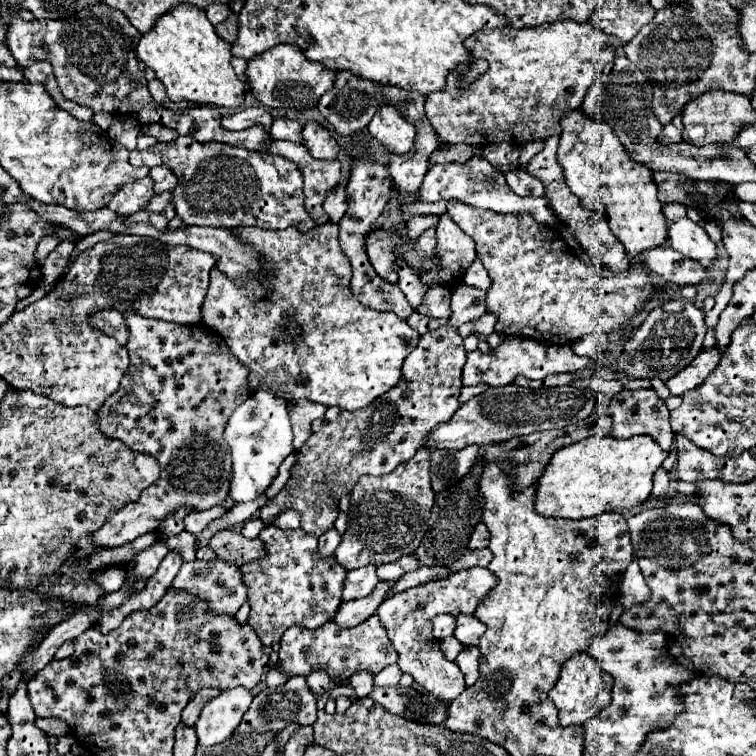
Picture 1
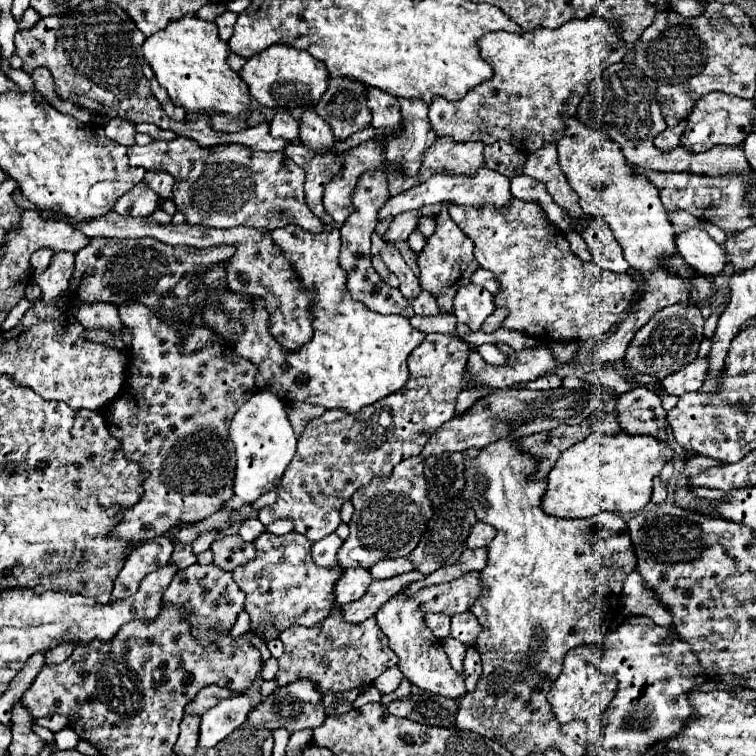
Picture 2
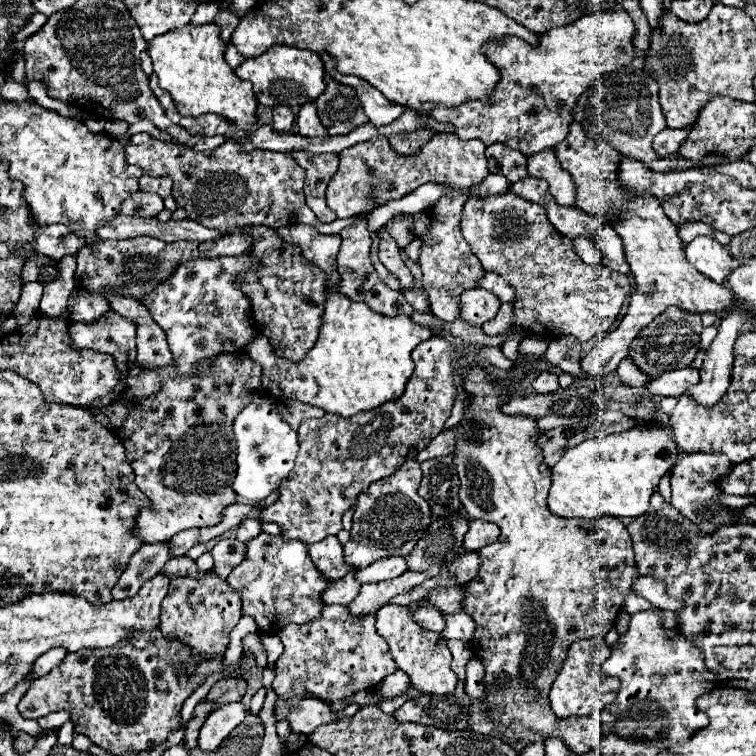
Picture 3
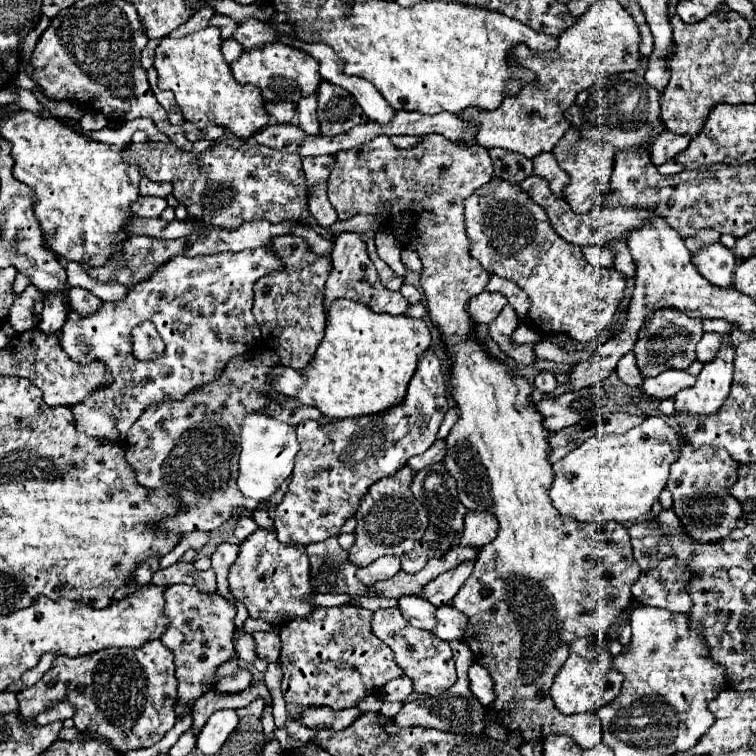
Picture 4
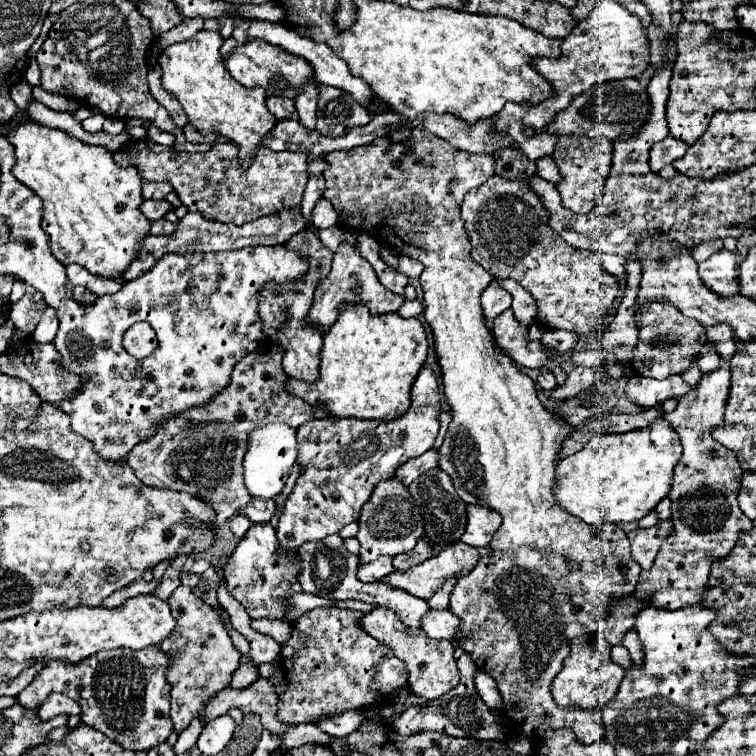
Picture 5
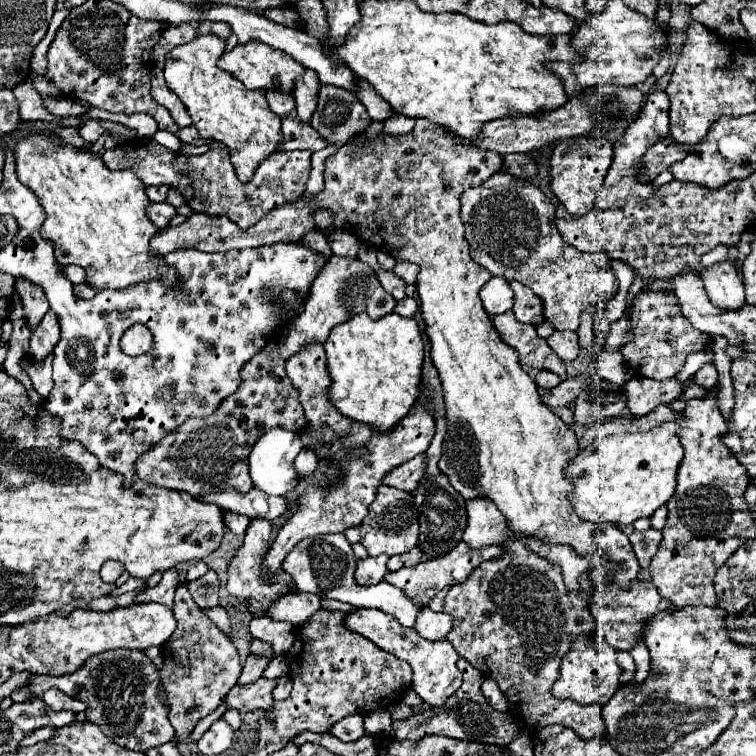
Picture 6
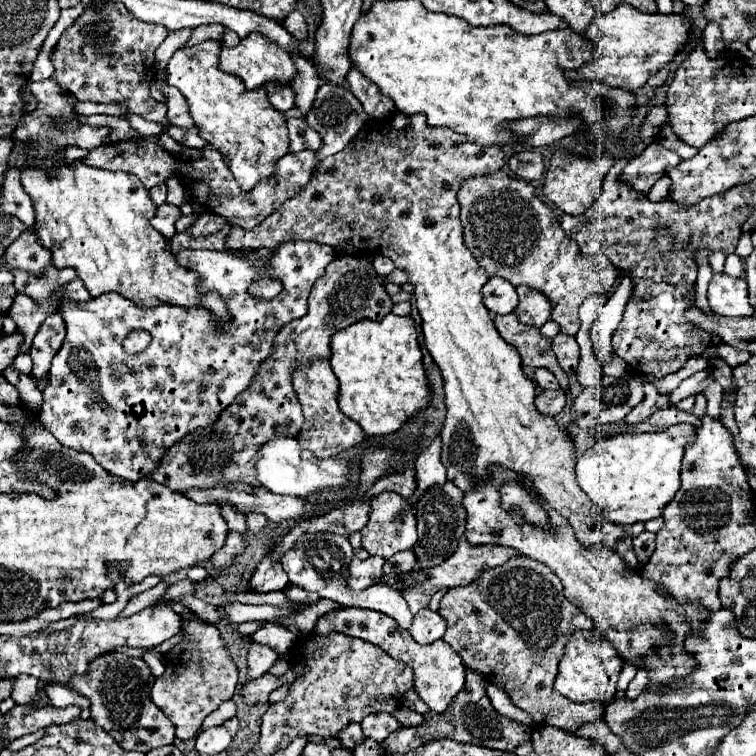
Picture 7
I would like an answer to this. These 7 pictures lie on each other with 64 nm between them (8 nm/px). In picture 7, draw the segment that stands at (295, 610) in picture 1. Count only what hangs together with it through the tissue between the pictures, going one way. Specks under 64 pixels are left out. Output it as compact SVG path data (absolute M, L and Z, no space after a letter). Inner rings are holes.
M248 514L246 524L248 524L248 534L260 534L266 528L268 520L264 516L260 516L260 514Z

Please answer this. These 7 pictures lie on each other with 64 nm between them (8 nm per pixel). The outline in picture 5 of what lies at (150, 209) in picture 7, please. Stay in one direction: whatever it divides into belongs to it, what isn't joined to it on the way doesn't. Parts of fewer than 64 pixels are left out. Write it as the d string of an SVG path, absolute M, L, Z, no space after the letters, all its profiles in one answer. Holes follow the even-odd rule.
M22 120L12 128L6 138L16 148L16 166L14 176L32 188L42 198L42 228L50 238L50 250L60 262L76 262L88 272L100 278L118 280L128 264L134 260L142 238L148 234L148 220L138 210L142 204L140 184L142 178L134 168L122 168L114 162L114 154L106 146L90 146L62 130L46 128L36 120Z

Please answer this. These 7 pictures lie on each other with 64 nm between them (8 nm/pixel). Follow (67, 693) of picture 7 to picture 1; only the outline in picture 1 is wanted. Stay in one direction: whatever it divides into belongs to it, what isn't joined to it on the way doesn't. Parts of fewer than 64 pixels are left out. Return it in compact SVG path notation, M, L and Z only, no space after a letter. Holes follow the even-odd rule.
M36 718L36 726L40 730L44 730L46 734L54 736L56 740L60 740L62 736L68 736L68 726L64 724L64 720L56 720L56 718Z

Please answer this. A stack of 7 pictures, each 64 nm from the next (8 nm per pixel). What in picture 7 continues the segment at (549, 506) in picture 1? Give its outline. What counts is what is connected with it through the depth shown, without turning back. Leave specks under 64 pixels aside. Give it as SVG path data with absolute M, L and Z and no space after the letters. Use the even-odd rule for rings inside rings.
M676 424L662 432L618 434L590 446L576 462L578 486L600 510L602 518L626 526L662 514L680 488L680 462L684 446L692 440L690 424Z

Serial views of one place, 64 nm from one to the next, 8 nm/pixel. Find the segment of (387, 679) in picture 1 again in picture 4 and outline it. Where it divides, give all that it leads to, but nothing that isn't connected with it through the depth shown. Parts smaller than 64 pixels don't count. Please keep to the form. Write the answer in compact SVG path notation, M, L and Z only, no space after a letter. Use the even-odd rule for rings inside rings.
M406 674L404 676L398 676L398 678L392 678L382 688L384 700L388 700L388 702L404 702L410 692L412 692L412 680Z

